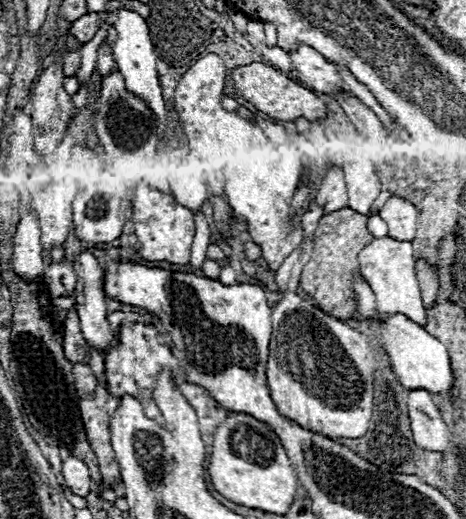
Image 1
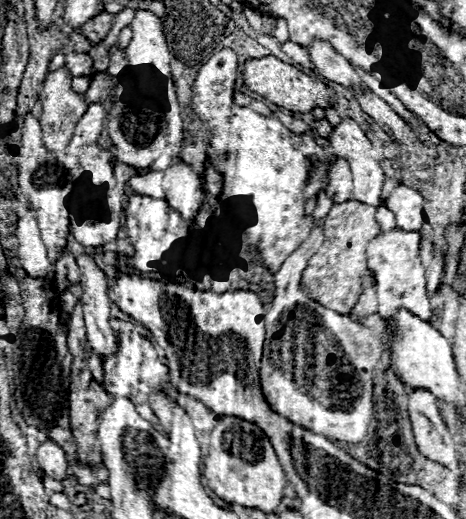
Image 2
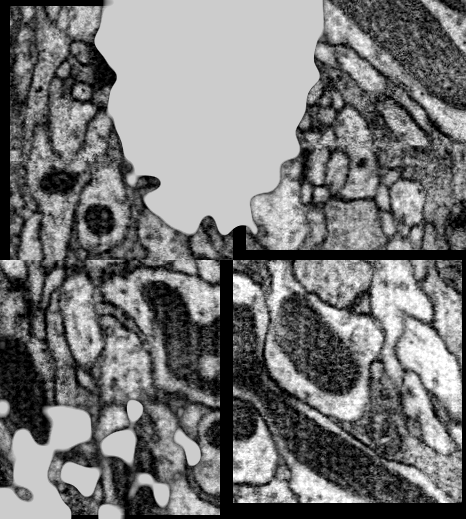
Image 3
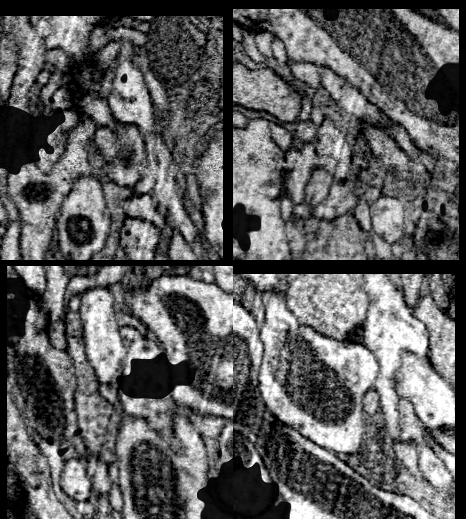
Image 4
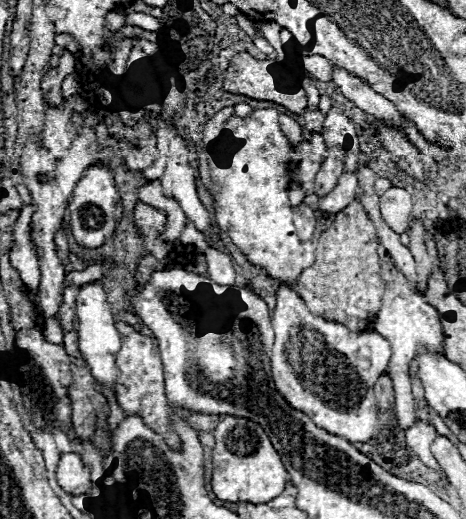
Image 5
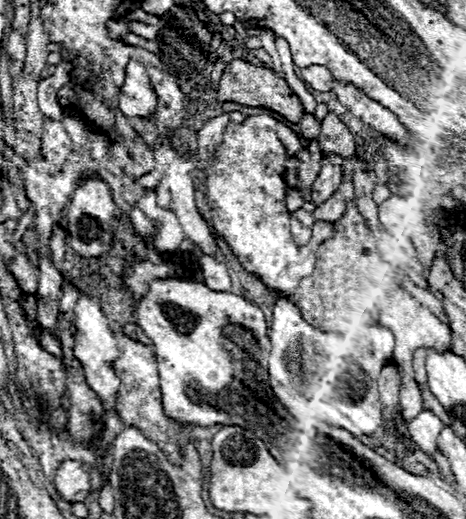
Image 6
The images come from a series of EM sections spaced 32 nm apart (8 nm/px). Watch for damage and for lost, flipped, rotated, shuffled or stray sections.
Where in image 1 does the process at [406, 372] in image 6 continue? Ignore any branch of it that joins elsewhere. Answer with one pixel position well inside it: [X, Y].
[388, 263]

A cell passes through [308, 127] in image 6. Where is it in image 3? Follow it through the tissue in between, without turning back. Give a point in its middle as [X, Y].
[327, 115]

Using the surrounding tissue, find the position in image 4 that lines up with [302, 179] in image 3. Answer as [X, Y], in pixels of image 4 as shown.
[281, 198]

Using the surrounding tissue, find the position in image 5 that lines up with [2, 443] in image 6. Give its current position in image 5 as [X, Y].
[6, 434]

